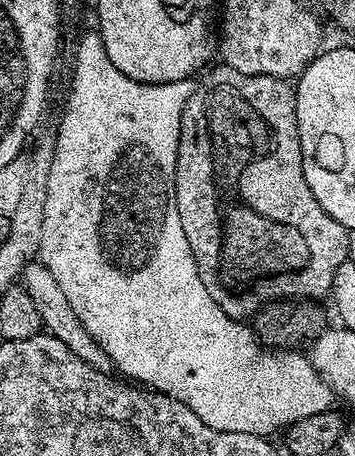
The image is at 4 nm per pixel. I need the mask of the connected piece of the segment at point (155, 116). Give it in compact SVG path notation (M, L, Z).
M92 33L83 35L77 42L77 55L73 58L73 83L69 86L69 100L65 104L61 123L56 123L55 126L57 151L55 160L51 164L51 176L47 176L47 205L43 211L43 236L39 261L49 269L51 276L55 276L55 280L59 280L59 288L63 288L67 296L67 304L75 308L75 316L79 316L83 328L87 328L87 332L97 341L99 348L107 352L110 363L114 367L118 366L126 374L124 375L126 379L187 404L187 408L191 408L191 412L195 412L195 416L199 416L203 424L223 432L247 432L273 436L276 430L284 431L307 416L325 414L334 405L335 395L333 389L321 379L317 369L310 364L308 357L304 353L292 354L289 350L281 350L278 354L264 350L257 343L257 338L253 335L249 324L227 316L227 312L223 312L223 308L219 308L219 304L211 300L211 292L203 288L203 280L199 280L195 256L191 252L191 244L187 244L187 235L183 233L183 220L179 220L179 208L175 204L175 160L179 152L179 128L183 108L193 94L194 83L187 78L167 84L131 80L123 76L123 72L119 72L115 64L111 64L111 56L107 56L107 48L103 48L100 33Z

